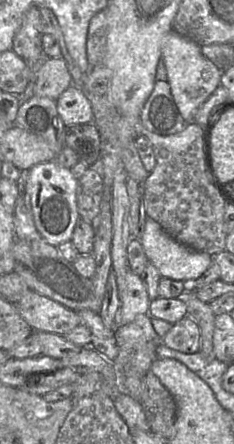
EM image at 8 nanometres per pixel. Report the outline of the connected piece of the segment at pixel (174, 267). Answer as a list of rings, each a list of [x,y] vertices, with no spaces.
[[[148,216],[140,241],[145,256],[161,277],[184,281],[189,285],[213,263],[213,256],[178,242]]]

